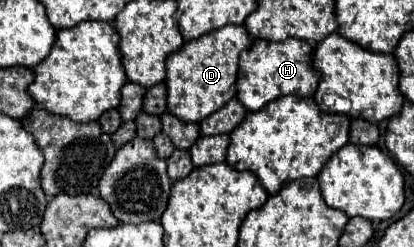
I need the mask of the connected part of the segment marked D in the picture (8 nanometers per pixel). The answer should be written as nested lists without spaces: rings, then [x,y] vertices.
[[[228,24],[222,31],[202,35],[202,39],[186,41],[186,45],[172,53],[166,61],[166,87],[168,87],[168,113],[178,115],[186,123],[198,123],[224,107],[236,97],[238,79],[238,57],[250,49],[252,37],[244,25]]]

